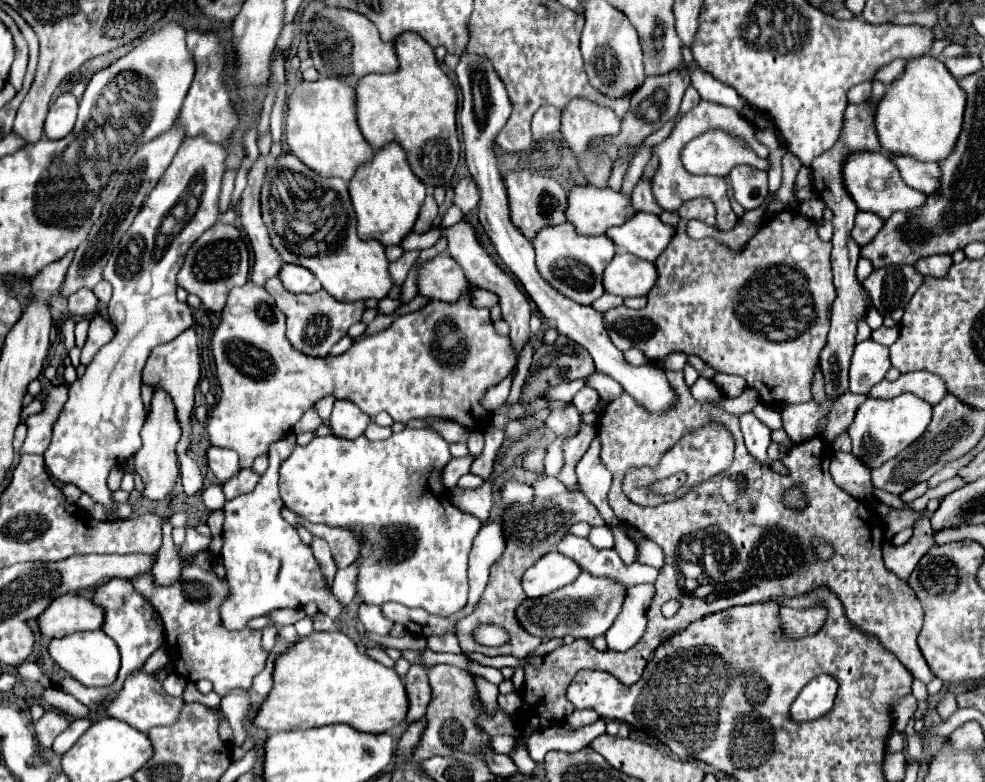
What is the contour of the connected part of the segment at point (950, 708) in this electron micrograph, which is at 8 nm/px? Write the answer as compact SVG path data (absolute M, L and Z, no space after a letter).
M947 692L945 696L943 696L943 700L939 702L939 706L937 706L937 712L939 712L939 716L941 718L947 718L949 714L953 714L957 710L957 702L955 702L955 694L953 692Z

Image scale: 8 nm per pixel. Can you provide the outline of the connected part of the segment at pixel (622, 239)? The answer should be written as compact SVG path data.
M637 212L637 216L633 216L627 224L611 228L607 236L625 252L631 252L641 260L655 262L673 240L675 228L663 224L655 214Z

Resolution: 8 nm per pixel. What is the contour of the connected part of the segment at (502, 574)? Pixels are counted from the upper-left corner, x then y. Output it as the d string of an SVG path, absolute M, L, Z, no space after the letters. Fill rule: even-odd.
M567 490L567 492L551 496L551 498L537 498L535 496L527 504L513 504L507 508L507 512L501 518L507 548L505 548L501 560L497 560L491 566L491 576L489 576L487 588L485 588L481 600L477 602L475 610L467 618L463 618L455 624L455 636L459 638L463 652L481 652L487 656L511 654L515 658L523 658L527 652L535 650L541 644L541 638L531 636L527 630L523 630L523 626L517 620L517 608L527 598L523 592L523 586L521 586L521 578L529 566L533 566L543 554L551 552L559 544L559 540L569 532L573 522L575 524L589 522L591 526L603 526L603 518L599 516L597 508L581 492ZM479 622L493 622L493 624L507 628L507 632L511 634L509 644L499 646L499 648L487 648L487 646L475 644L475 640L471 638L471 632L479 626Z

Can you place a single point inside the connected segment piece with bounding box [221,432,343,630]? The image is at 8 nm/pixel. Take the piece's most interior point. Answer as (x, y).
(268, 567)

